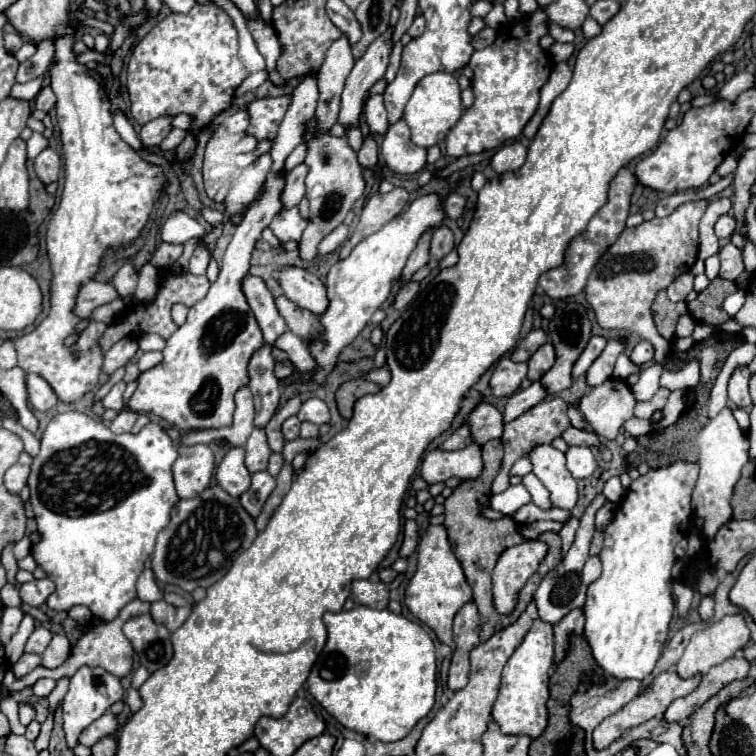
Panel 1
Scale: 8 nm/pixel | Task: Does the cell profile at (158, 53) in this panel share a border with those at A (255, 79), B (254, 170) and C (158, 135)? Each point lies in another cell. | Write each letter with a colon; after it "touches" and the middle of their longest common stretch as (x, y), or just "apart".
A: touches (240, 83)
B: apart
C: touches (155, 118)

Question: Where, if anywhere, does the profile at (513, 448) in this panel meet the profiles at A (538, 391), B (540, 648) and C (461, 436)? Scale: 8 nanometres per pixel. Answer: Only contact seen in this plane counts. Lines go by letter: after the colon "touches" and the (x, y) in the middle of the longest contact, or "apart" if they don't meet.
A: touches (527, 410)
B: apart
C: apart

